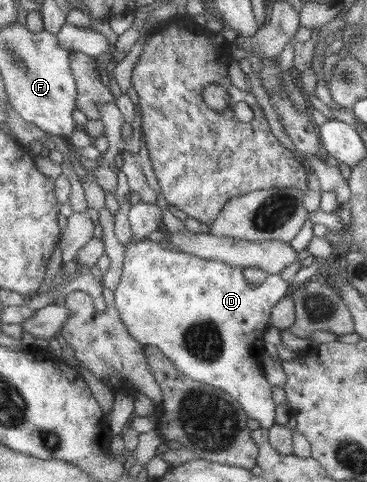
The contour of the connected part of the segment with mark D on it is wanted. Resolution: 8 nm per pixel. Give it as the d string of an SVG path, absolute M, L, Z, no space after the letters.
M147 238L136 243L129 243L126 246L122 275L119 285L114 292L114 306L117 307L121 321L125 324L131 337L135 338L135 341L143 346L155 346L155 349L159 350L161 354L167 357L171 361L171 364L175 366L176 370L179 370L181 374L185 374L187 378L191 378L191 380L195 380L195 382L211 386L231 395L237 402L240 402L242 409L246 412L249 419L257 420L261 428L270 429L276 423L276 404L272 399L272 387L269 385L269 382L267 382L262 372L262 358L267 355L264 346L264 334L269 326L271 326L270 314L273 306L284 296L288 296L289 291L289 283L283 281L281 276L268 276L261 285L251 285L244 277L243 266L229 266L227 263L221 262L220 260L201 258L181 250L176 250L168 245L163 246L159 241L156 242Z

